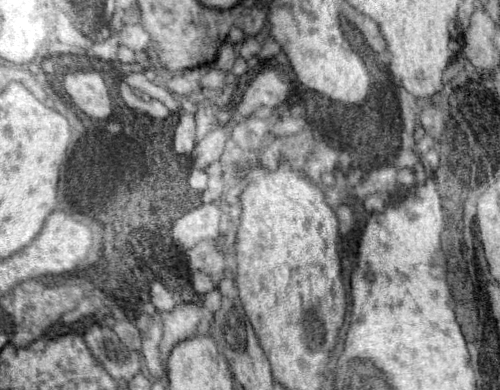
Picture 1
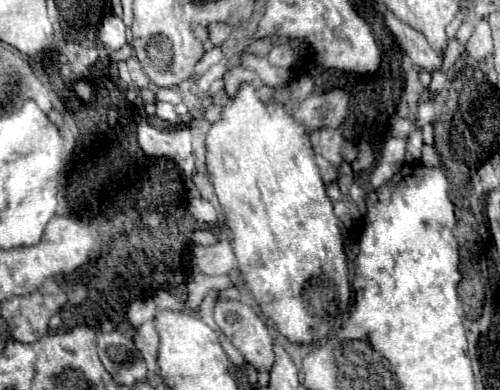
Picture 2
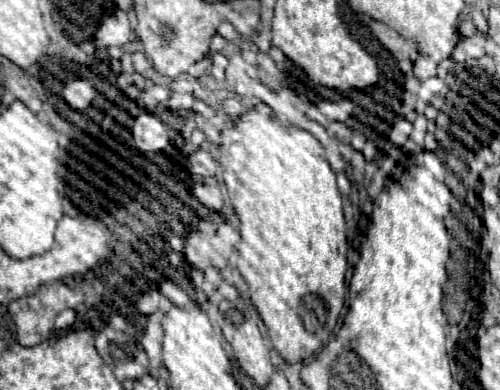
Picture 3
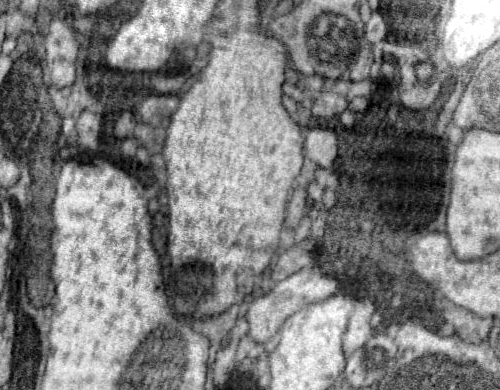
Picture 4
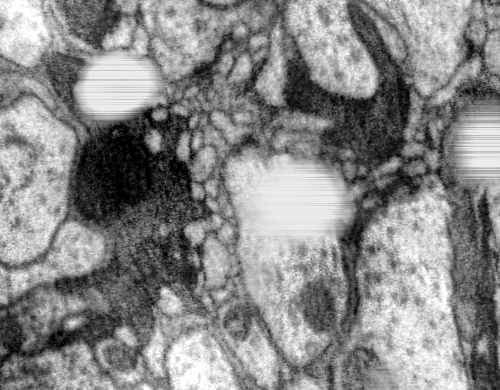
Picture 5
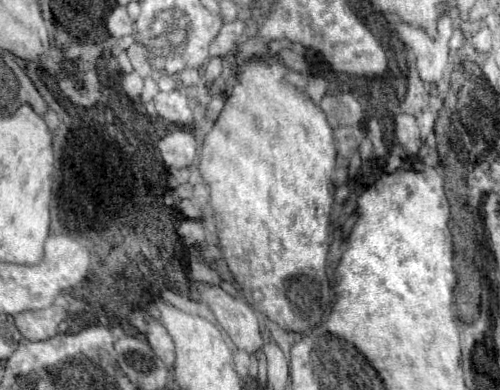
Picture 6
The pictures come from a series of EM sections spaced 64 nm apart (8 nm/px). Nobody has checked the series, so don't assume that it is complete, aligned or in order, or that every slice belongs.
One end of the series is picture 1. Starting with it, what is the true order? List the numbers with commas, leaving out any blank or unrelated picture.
1, 5, 3, 2, 6, 4

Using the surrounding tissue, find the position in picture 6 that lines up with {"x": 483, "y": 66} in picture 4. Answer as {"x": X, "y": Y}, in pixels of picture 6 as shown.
{"x": 9, "y": 64}

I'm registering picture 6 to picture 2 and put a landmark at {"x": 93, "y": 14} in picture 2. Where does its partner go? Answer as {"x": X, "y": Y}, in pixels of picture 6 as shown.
{"x": 94, "y": 10}

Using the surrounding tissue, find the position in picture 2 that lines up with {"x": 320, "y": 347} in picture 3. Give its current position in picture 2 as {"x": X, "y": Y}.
{"x": 334, "y": 340}

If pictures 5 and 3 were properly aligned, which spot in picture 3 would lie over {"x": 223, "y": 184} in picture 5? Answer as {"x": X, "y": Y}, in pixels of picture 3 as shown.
{"x": 231, "y": 175}

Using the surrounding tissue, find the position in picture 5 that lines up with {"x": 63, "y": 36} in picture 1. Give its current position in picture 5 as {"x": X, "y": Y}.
{"x": 68, "y": 42}

